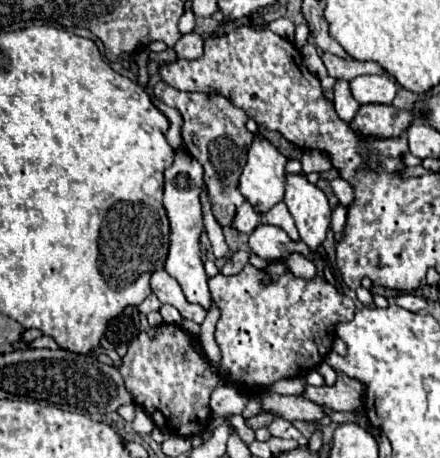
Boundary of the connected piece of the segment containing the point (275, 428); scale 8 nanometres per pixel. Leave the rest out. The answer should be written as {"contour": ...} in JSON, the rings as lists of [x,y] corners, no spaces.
{"contour":[[[275,417],[275,419],[270,424],[268,429],[272,436],[277,437],[277,435],[278,435],[281,438],[285,439],[285,426],[294,426],[294,425],[293,425],[293,423],[291,423],[283,418]]]}

